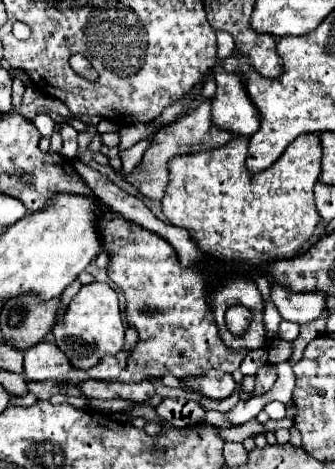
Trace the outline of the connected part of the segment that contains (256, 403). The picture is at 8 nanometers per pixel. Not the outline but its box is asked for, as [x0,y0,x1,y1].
[225,395,269,425]

